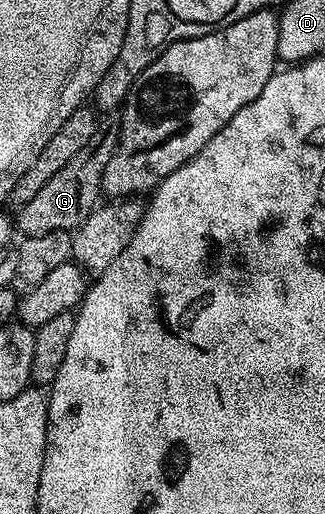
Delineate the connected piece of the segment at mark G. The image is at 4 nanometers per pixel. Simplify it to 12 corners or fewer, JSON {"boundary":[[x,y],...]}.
{"boundary":[[119,113],[18,206],[18,232],[78,229],[100,204]]}

